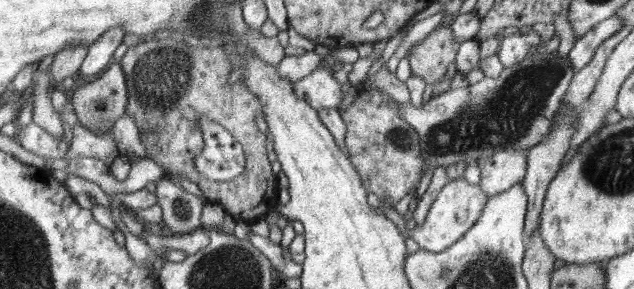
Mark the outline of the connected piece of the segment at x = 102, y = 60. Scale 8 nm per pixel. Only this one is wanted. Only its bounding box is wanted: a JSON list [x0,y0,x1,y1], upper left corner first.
[79,26,126,77]

